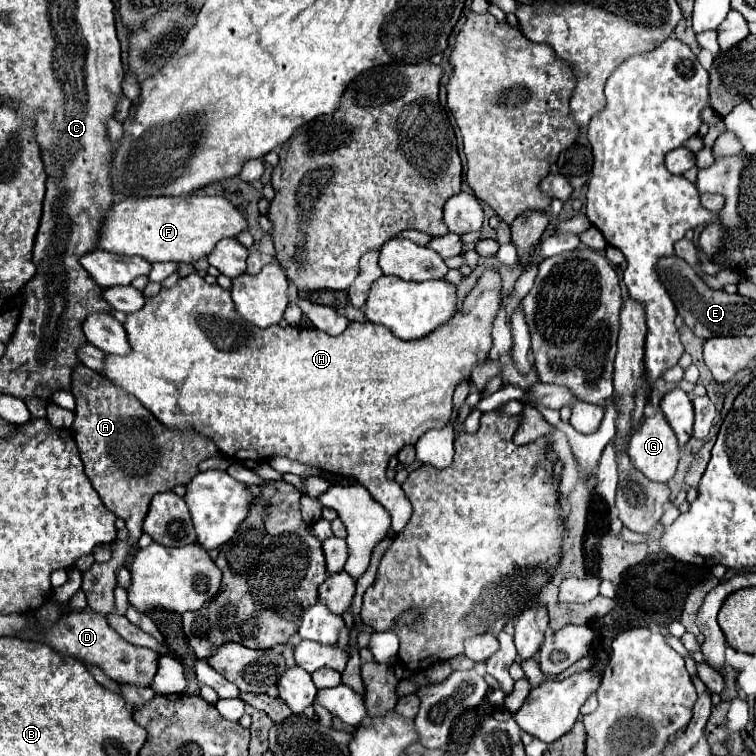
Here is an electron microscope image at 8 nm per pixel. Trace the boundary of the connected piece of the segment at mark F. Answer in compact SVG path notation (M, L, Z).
M125 197L107 211L99 233L99 247L117 255L139 255L149 263L195 263L209 255L217 241L237 237L243 229L247 229L245 219L225 197Z

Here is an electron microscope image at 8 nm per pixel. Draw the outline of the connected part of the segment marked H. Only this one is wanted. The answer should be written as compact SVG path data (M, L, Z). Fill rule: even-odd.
M485 269L485 273L479 277L477 285L471 289L471 293L465 297L461 311L457 311L447 323L443 323L441 327L437 327L435 331L431 331L431 335L417 339L417 341L401 341L395 335L391 335L389 329L385 329L383 325L375 325L375 323L349 323L347 329L337 335L331 337L319 329L301 329L297 331L295 327L279 327L279 325L271 325L265 331L239 319L239 315L235 313L231 295L227 289L221 289L219 285L209 285L205 283L205 279L199 273L191 273L183 279L179 279L173 287L169 289L161 289L157 295L153 297L145 297L145 305L143 309L127 315L125 321L125 331L127 331L127 339L131 345L131 353L129 355L105 355L105 367L101 371L101 375L105 379L109 379L111 383L115 383L117 387L121 387L123 391L127 391L129 395L133 395L135 399L139 399L143 403L143 407L147 407L155 419L159 419L165 427L173 427L177 431L185 431L191 429L207 439L211 439L217 449L231 457L231 459L241 459L241 461L267 461L271 457L287 457L291 461L299 461L305 465L315 465L321 471L329 471L335 475L345 475L345 477L353 477L359 485L363 485L371 497L375 501L379 501L389 515L393 517L391 521L391 529L395 533L399 533L407 521L411 519L411 503L405 497L403 489L396 481L389 481L386 476L387 463L393 455L397 455L401 451L401 447L407 445L415 445L417 439L429 431L431 427L443 427L447 425L447 421L451 419L451 397L455 387L461 381L471 381L471 371L475 365L483 363L489 359L489 351L493 347L493 321L499 315L503 307L503 297L501 297L501 275L497 269Z

